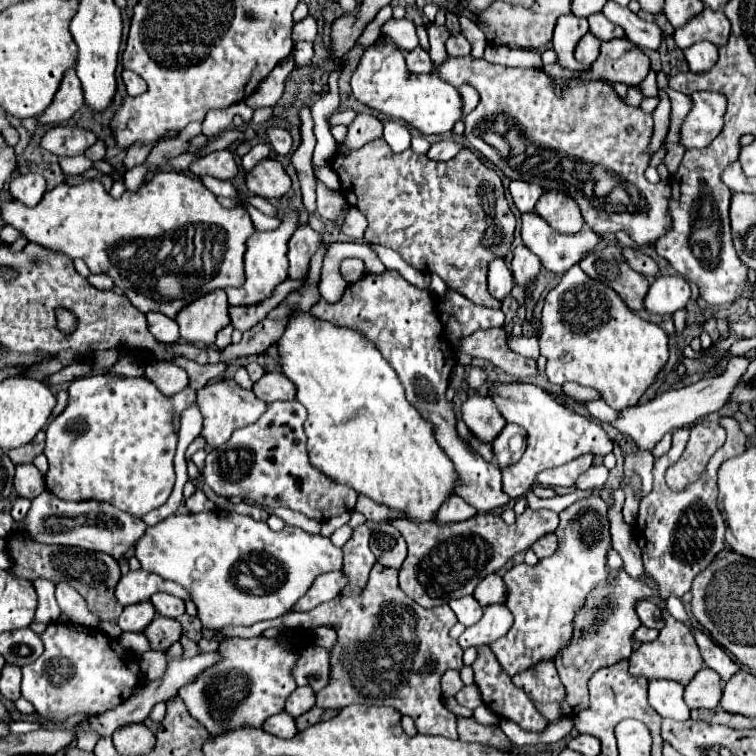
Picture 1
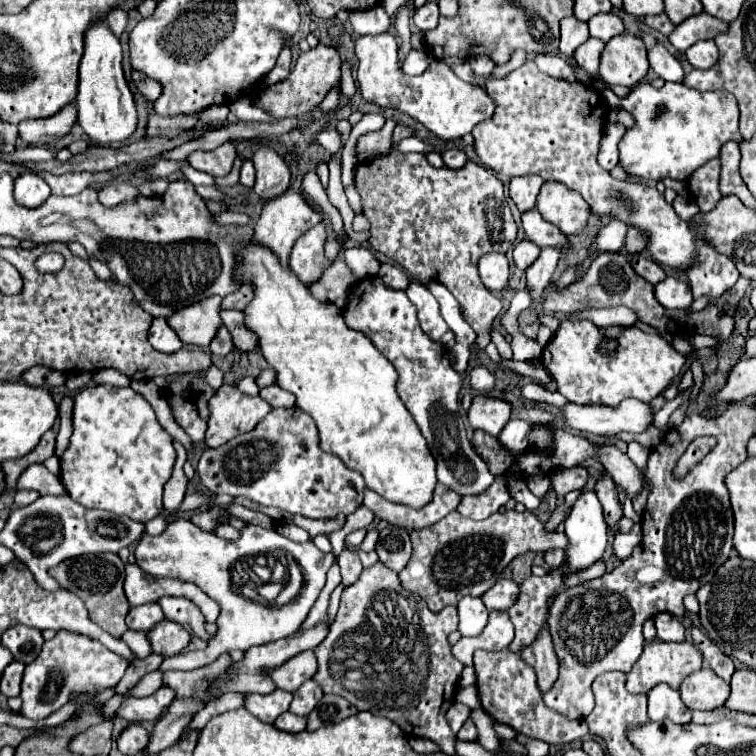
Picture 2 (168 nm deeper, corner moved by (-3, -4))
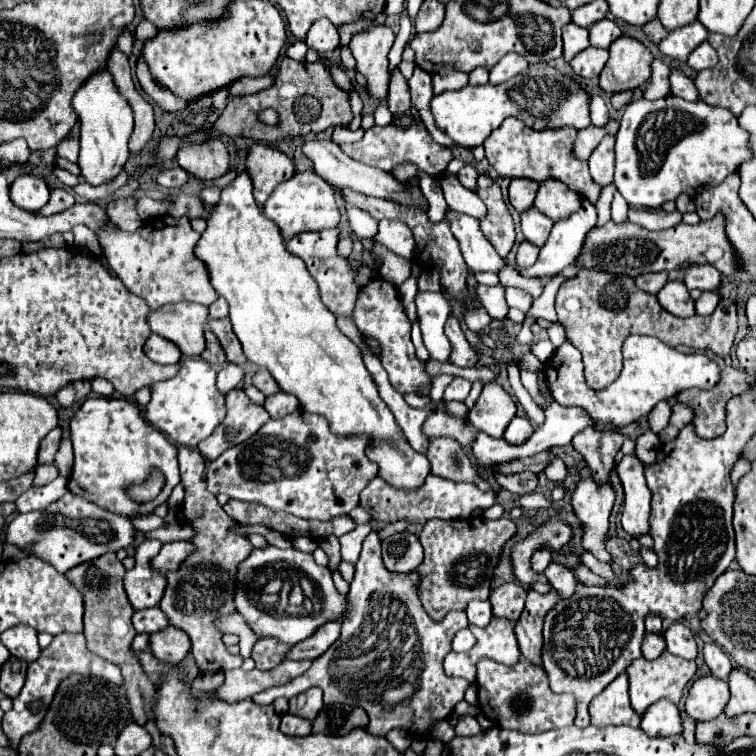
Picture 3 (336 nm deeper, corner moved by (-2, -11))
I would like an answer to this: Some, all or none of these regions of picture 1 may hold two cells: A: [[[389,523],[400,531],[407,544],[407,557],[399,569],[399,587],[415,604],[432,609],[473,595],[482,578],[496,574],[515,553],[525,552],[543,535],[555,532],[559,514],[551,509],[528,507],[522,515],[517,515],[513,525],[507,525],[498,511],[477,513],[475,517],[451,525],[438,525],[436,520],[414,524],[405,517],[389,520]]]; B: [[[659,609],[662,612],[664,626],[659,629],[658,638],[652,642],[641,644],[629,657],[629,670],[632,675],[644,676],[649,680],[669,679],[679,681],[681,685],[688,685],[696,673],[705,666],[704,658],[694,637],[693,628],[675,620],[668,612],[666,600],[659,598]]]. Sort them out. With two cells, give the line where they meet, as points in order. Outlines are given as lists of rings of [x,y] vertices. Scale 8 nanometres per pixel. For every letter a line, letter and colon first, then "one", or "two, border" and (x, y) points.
A: one
B: one

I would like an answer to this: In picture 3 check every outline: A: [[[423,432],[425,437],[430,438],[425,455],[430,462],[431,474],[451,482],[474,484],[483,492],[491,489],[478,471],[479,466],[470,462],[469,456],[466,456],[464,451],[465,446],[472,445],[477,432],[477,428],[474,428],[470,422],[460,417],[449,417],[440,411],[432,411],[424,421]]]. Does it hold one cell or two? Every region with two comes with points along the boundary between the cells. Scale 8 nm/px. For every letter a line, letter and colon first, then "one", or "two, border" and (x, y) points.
A: two, border (430, 438), (446, 435), (454, 438), (463, 447)

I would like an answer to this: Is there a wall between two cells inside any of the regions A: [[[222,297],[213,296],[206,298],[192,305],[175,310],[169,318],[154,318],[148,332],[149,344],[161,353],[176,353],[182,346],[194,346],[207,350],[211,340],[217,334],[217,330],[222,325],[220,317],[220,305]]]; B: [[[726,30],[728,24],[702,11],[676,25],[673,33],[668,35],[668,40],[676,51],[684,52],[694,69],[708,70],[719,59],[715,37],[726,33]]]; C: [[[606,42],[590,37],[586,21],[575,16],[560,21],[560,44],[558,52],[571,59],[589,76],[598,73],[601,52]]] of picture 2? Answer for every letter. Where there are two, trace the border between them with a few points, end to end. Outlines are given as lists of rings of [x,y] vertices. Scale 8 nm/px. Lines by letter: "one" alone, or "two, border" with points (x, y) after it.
A: two, border (166, 318), (166, 324), (184, 345)
B: two, border (714, 40), (698, 40), (691, 44), (684, 52)
C: two, border (590, 38), (571, 55), (571, 58)

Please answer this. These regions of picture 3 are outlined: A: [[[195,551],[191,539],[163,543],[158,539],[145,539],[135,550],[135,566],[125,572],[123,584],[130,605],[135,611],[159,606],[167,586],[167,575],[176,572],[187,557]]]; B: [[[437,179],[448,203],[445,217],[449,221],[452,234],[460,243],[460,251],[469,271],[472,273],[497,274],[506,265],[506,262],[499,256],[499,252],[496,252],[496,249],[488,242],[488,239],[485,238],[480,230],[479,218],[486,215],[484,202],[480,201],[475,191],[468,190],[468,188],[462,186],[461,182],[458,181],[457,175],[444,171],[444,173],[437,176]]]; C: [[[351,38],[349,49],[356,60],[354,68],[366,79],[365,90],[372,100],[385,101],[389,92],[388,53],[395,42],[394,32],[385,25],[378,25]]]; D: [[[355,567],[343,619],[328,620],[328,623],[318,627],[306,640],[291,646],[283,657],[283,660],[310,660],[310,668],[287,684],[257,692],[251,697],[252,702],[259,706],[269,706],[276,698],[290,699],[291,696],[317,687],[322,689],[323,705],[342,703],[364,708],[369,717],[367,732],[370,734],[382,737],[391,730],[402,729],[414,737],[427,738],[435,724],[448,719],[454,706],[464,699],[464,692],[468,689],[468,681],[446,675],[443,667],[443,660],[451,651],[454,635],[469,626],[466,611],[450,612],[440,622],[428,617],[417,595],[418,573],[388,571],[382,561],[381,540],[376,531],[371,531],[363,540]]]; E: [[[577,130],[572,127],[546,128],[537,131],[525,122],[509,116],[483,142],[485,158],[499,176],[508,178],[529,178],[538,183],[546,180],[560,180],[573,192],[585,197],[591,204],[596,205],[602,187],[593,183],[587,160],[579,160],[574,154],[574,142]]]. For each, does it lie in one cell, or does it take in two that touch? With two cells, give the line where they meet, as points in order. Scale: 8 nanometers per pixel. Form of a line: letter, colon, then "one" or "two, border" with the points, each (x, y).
A: two, border (163, 543), (150, 560), (150, 565), (166, 577)
B: two, border (448, 208), (467, 213), (478, 219)
C: one
D: two, border (340, 620), (339, 636), (330, 647), (312, 661)
E: one

